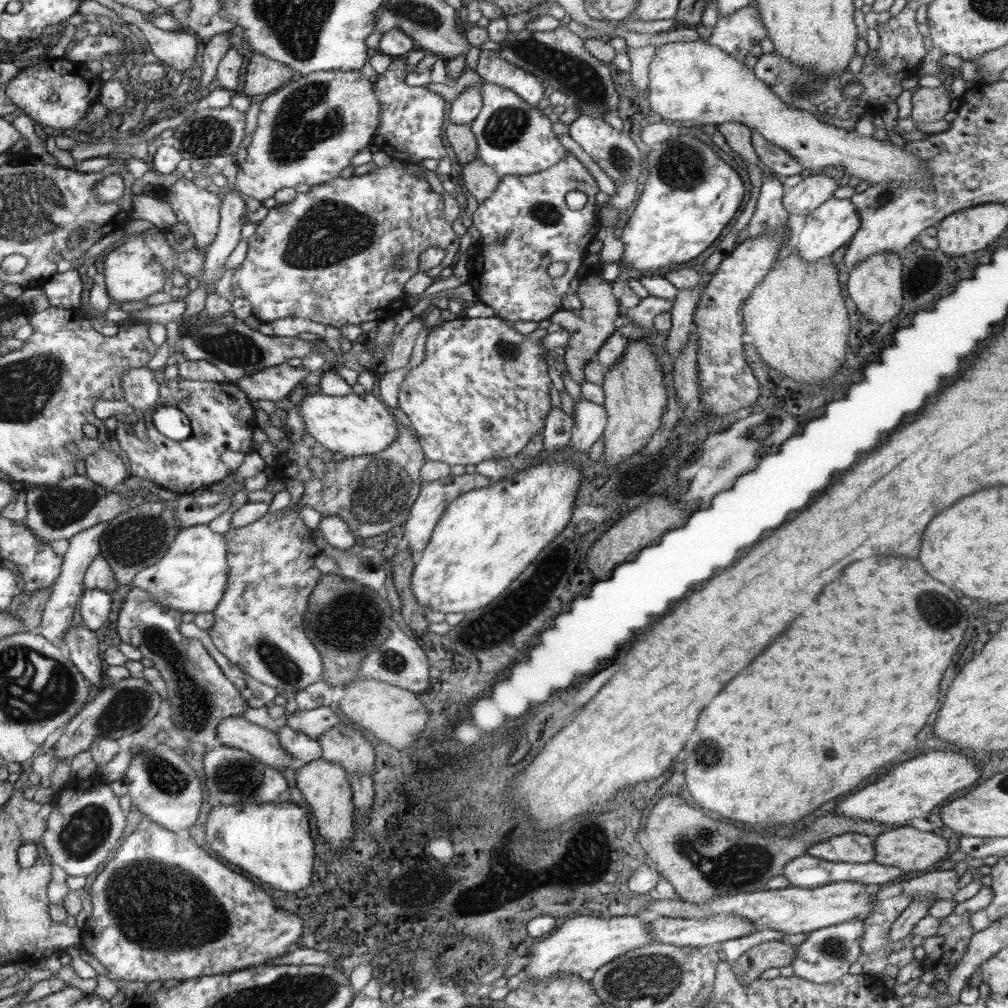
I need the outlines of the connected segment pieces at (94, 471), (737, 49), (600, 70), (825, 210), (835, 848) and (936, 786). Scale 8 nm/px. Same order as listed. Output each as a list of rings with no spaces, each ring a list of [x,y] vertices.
[[[103,448],[85,458],[86,476],[98,486],[113,491],[128,476],[124,460]]]
[[[748,5],[721,16],[713,26],[712,34],[704,41],[718,46],[753,70],[762,56],[760,40],[765,36],[767,28],[763,25],[759,10]]]
[[[567,21],[550,31],[508,32],[501,42],[498,54],[508,63],[534,74],[541,82],[548,83],[555,91],[560,91],[568,97],[580,110],[580,116],[604,118],[606,112],[617,112],[619,94],[612,81],[608,64],[598,61],[588,50],[584,49],[583,39],[568,29]]]
[[[830,198],[807,215],[805,225],[798,236],[797,253],[801,254],[801,259],[806,259],[808,262],[831,256],[840,246],[851,240],[858,232],[860,225],[860,215],[850,199]]]
[[[842,834],[808,848],[807,854],[828,862],[866,864],[874,858],[872,840],[864,834]]]
[[[928,752],[896,764],[896,770],[890,770],[882,780],[876,784],[868,784],[860,792],[850,794],[842,800],[836,808],[836,816],[850,816],[862,820],[876,820],[888,826],[904,827],[911,823],[912,818],[927,818],[934,806],[948,800],[950,794],[970,786],[980,772],[976,770],[974,762],[960,752]]]

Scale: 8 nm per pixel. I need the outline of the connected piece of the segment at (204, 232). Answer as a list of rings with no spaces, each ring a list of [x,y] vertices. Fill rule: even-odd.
[[[182,177],[169,188],[156,188],[156,198],[170,204],[192,232],[194,247],[204,249],[217,238],[221,222],[221,201],[218,194],[198,188],[191,180]]]

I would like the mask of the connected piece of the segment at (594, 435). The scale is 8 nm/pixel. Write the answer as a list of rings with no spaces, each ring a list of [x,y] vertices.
[[[581,396],[574,403],[571,417],[573,429],[568,448],[586,452],[603,434],[607,425],[607,410]]]

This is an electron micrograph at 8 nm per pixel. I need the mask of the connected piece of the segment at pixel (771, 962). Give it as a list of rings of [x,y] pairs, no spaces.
[[[782,941],[761,942],[749,948],[729,966],[739,984],[741,984],[741,976],[744,976],[743,982],[751,983],[757,980],[768,968],[790,966],[796,953],[795,946],[785,944]]]

